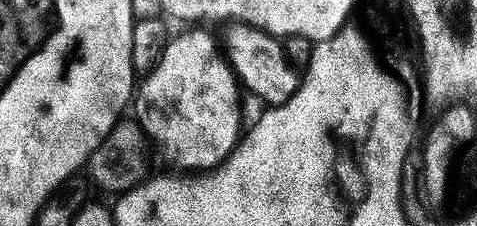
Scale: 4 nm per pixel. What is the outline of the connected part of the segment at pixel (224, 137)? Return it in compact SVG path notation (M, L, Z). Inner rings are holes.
M192 27L189 33L180 33L171 38L160 62L156 64L134 97L134 117L139 121L149 138L164 144L176 156L176 161L184 171L207 171L222 164L231 156L236 142L242 137L240 129L240 93L238 78L232 72L221 46L204 30Z

